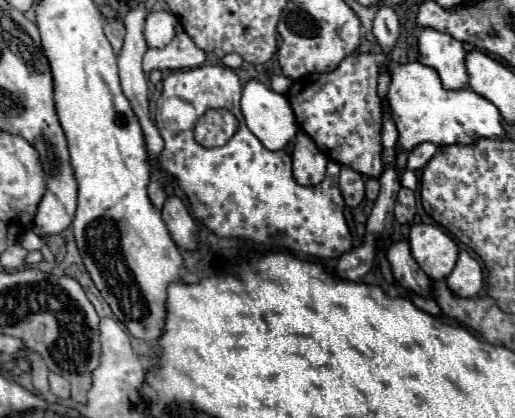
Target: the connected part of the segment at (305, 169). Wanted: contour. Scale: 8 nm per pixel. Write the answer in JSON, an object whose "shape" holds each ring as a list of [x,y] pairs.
{"shape":[[[298,131],[294,139],[294,149],[292,149],[294,179],[300,185],[318,185],[324,179],[326,161],[328,157],[318,151],[314,141],[306,133]]]}

